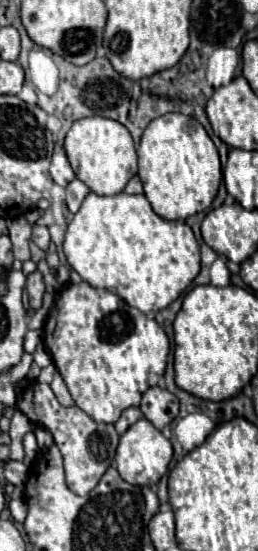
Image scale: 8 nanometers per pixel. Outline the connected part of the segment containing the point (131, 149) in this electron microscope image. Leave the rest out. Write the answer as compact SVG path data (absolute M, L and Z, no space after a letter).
M86 117L78 119L66 133L64 149L76 177L88 185L96 195L118 195L124 191L126 183L136 175L136 147L128 129L112 119Z

